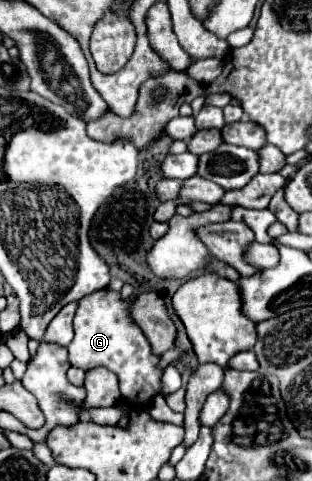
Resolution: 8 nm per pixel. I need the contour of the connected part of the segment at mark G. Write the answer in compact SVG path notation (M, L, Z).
M108 288L98 290L96 294L88 294L88 298L80 300L80 306L76 310L74 318L74 340L68 346L70 352L70 364L82 370L92 368L108 368L118 376L120 396L124 402L128 402L130 408L142 408L152 402L152 398L158 394L160 378L164 374L162 368L158 368L160 356L152 352L150 342L146 340L140 326L134 322L130 308L136 300L136 294L122 300L120 292L112 292Z

